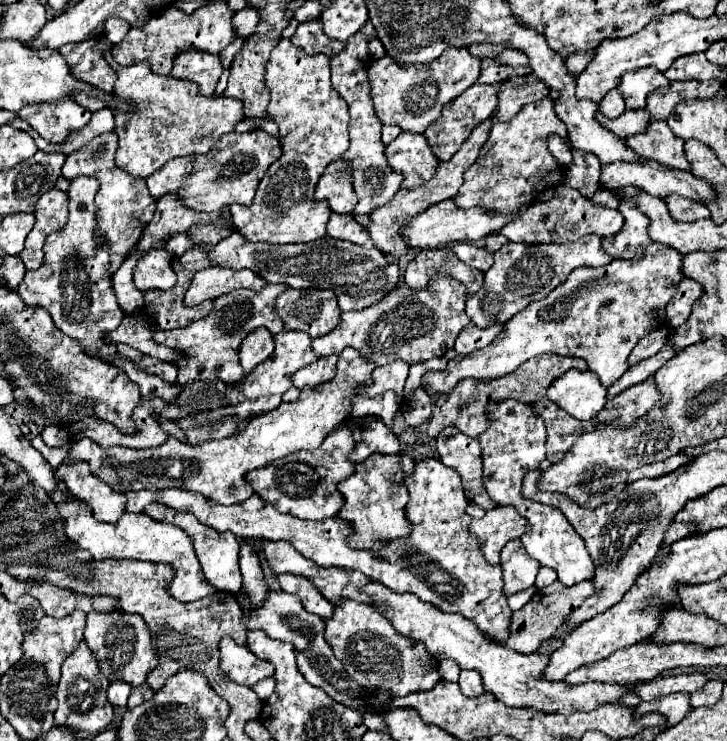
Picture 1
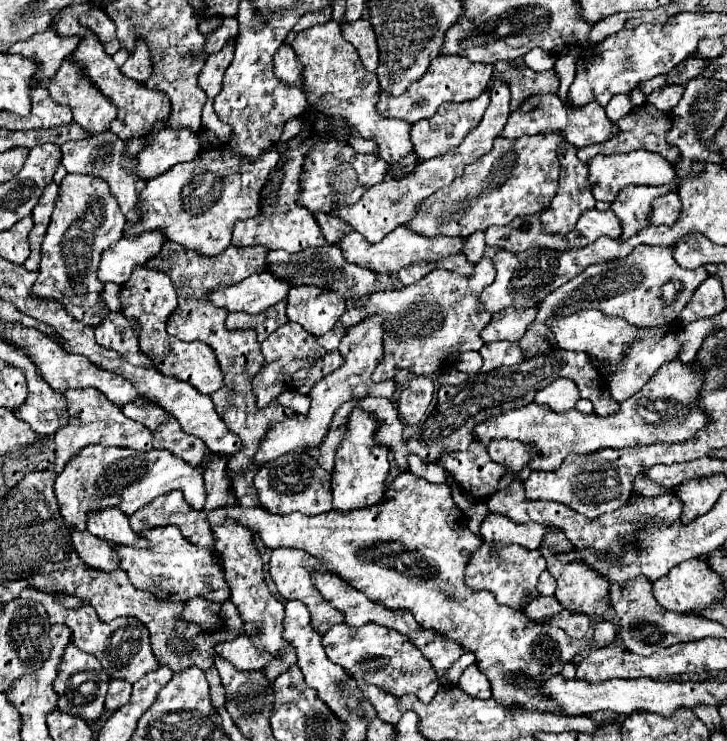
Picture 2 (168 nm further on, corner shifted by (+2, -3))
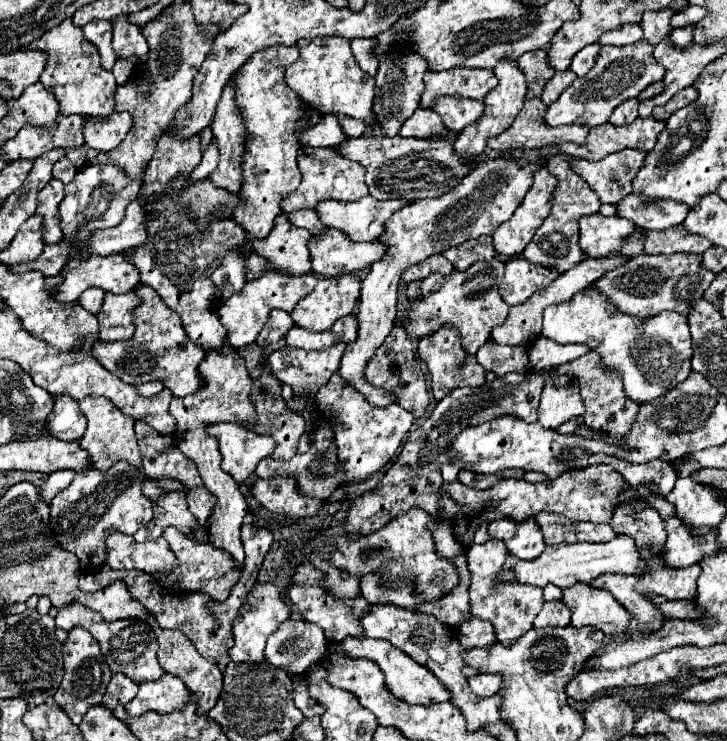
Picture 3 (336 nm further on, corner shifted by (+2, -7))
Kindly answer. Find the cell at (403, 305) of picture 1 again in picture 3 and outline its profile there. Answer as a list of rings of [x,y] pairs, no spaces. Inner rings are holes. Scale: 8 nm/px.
[[[495,256],[489,262],[473,264],[473,268],[467,268],[463,272],[453,270],[449,276],[443,274],[431,274],[423,280],[421,290],[423,298],[409,302],[409,316],[405,330],[409,336],[427,336],[435,332],[439,326],[451,322],[455,328],[461,332],[461,342],[463,348],[469,354],[475,354],[491,336],[493,326],[499,326],[509,312],[509,304],[503,302],[499,294],[499,284],[503,280],[505,264]]]

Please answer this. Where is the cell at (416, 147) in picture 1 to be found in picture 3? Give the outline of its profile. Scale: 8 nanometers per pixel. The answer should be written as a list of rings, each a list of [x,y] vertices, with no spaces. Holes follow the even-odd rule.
[[[317,38],[309,46],[299,50],[299,60],[285,70],[285,82],[293,88],[311,108],[317,108],[323,114],[347,114],[359,118],[365,124],[373,124],[373,90],[375,78],[365,74],[353,52],[351,40],[345,38]]]

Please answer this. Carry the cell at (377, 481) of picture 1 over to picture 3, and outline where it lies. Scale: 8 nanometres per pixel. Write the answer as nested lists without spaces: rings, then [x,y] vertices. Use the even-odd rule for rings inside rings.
[[[333,374],[329,382],[319,388],[317,404],[319,410],[329,416],[329,424],[335,432],[339,460],[345,468],[345,484],[357,482],[359,478],[367,478],[369,474],[381,470],[397,452],[413,424],[413,414],[401,408],[399,404],[377,408],[369,404],[365,396],[361,396],[353,386],[345,384],[345,380],[341,380],[341,376],[337,374]]]

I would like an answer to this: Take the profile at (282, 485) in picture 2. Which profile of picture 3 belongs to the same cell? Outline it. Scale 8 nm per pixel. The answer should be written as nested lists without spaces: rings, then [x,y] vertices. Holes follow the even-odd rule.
[[[277,476],[277,478],[259,478],[253,482],[253,486],[249,488],[249,494],[269,512],[281,516],[281,518],[307,518],[307,516],[315,516],[323,502],[315,500],[315,498],[307,498],[301,496],[295,480],[293,478],[285,478],[285,476]]]

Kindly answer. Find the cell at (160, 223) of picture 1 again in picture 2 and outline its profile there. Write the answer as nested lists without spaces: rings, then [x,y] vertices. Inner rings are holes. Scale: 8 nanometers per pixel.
[[[143,232],[135,238],[121,238],[113,248],[107,248],[99,262],[99,278],[103,282],[125,284],[131,276],[133,266],[145,264],[147,260],[155,258],[163,244],[167,242],[165,232]]]

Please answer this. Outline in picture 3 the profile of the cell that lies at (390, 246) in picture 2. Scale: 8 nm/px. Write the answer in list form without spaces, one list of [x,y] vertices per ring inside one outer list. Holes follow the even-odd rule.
[[[327,230],[309,240],[313,272],[323,276],[341,276],[369,268],[385,254],[381,242],[351,242],[339,230]]]

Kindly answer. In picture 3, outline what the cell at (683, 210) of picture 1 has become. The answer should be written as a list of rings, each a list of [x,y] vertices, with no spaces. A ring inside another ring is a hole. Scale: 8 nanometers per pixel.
[[[629,194],[621,204],[617,204],[617,216],[633,220],[639,228],[649,230],[667,230],[671,226],[679,226],[689,208],[685,204],[677,204],[673,200],[659,200],[655,204],[645,204],[641,196]]]

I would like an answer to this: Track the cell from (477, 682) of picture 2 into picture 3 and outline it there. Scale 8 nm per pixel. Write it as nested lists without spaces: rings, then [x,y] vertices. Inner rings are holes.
[[[477,674],[469,678],[469,686],[477,696],[493,696],[501,690],[501,674]]]

